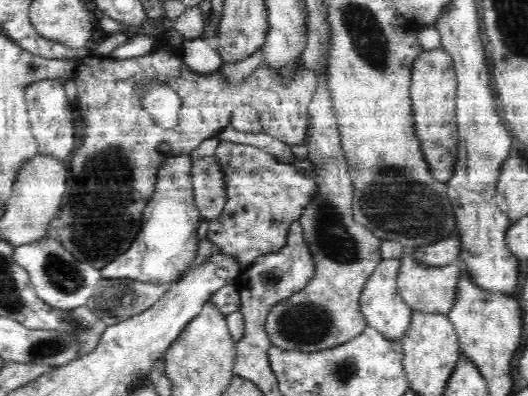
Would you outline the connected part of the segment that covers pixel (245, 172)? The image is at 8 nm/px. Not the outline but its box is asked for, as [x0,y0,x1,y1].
[206,141,318,267]

